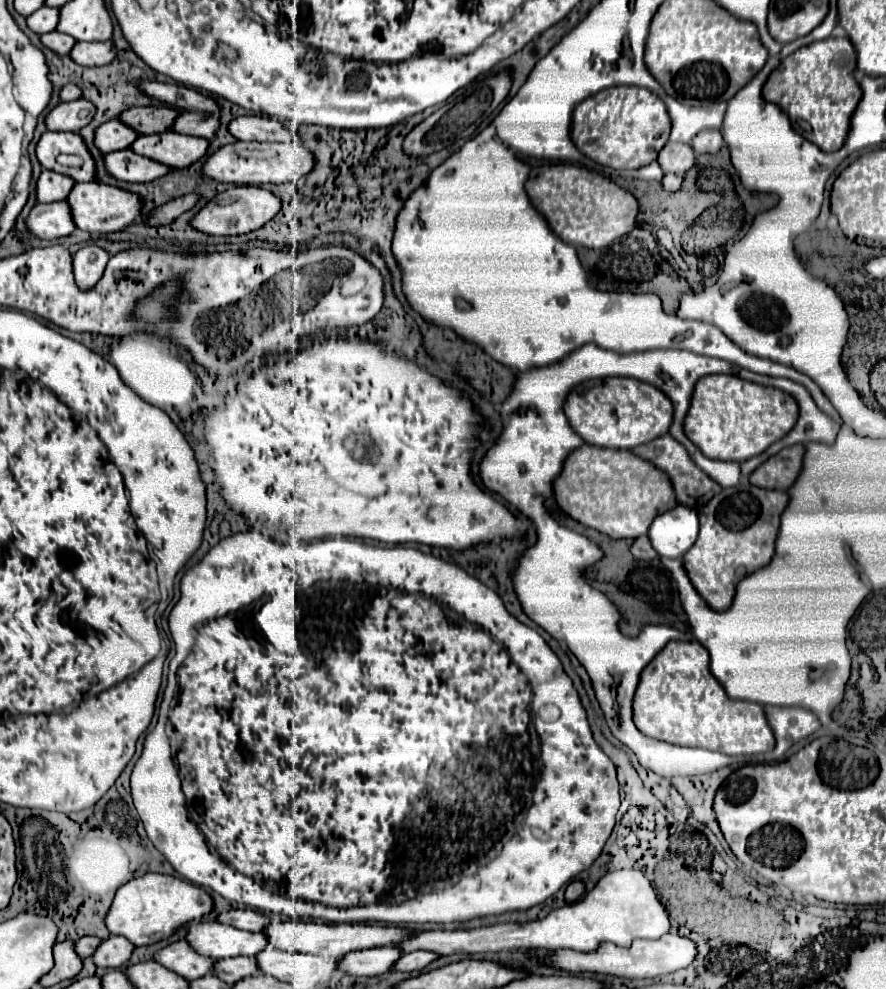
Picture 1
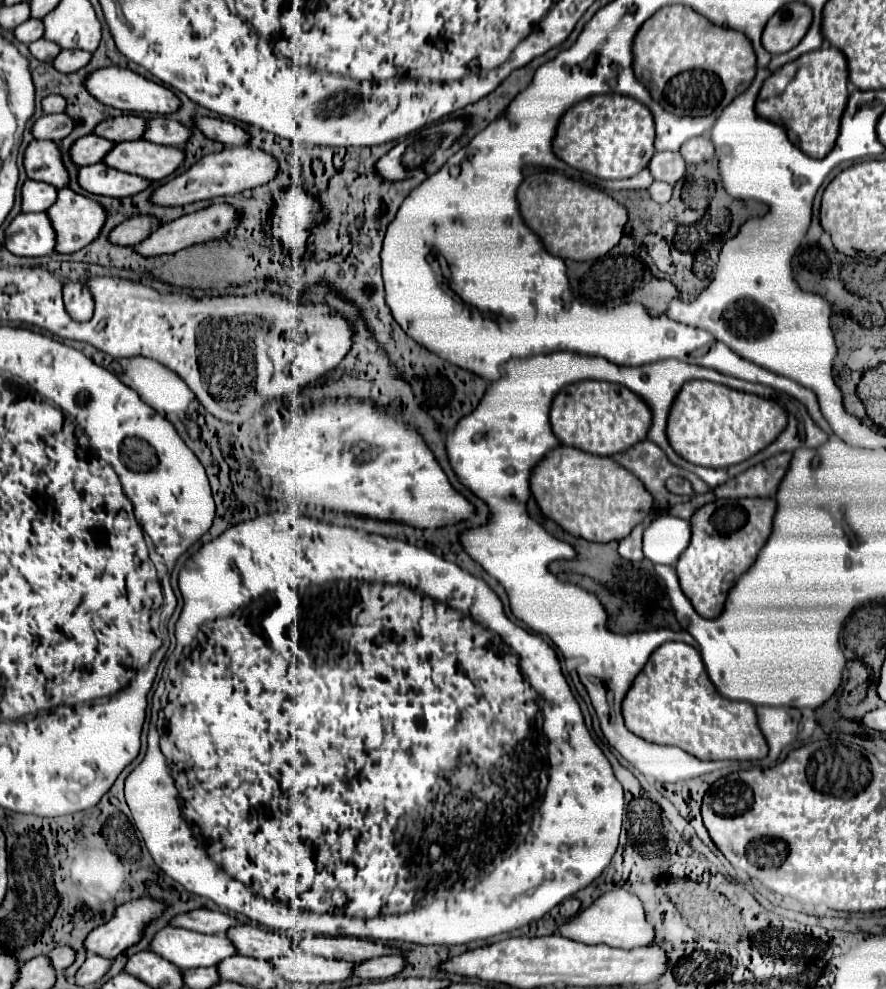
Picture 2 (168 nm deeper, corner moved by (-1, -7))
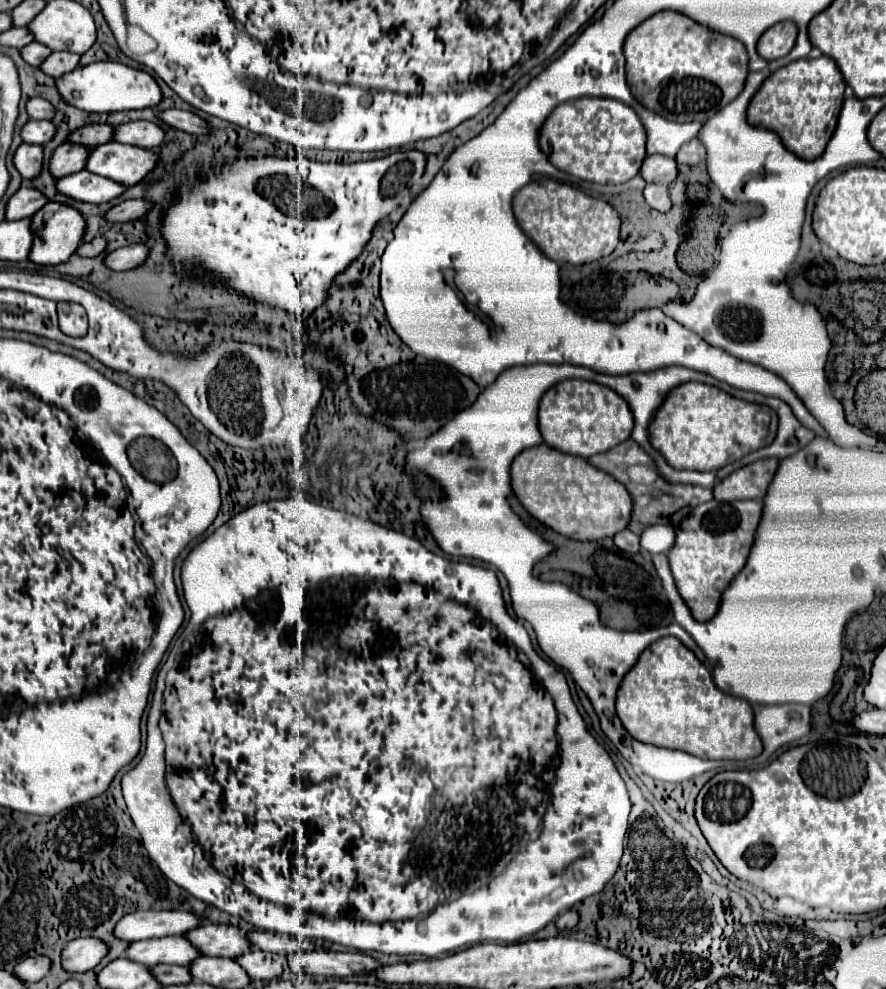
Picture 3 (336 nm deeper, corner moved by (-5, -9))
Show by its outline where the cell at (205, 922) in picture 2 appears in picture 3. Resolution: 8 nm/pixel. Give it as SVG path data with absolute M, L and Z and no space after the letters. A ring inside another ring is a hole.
M133 911L119 919L113 935L121 941L133 943L141 939L185 935L185 931L197 925L199 919L187 911Z

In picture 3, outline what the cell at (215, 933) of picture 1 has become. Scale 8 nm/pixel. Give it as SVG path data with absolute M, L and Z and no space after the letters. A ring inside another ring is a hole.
M161 937L161 939L147 939L135 941L125 949L125 957L141 963L141 965L155 965L155 963L169 963L169 965L189 965L193 959L199 957L199 951L191 947L185 937Z

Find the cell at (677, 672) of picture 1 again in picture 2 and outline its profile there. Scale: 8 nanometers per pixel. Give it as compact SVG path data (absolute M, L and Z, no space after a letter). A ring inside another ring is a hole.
M665 643L649 657L625 695L623 717L627 729L637 737L649 743L675 745L707 761L763 759L769 751L757 725L755 707L719 695L705 673L701 653L687 643Z

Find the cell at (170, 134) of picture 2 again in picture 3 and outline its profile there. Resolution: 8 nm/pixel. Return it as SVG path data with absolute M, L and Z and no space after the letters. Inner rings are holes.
M133 121L133 123L121 123L115 127L115 139L119 143L153 149L161 147L165 141L165 133L159 125L151 121Z

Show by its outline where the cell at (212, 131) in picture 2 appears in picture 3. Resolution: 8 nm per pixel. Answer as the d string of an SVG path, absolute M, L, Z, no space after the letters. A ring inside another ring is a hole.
M167 109L167 111L161 111L159 113L159 119L175 129L183 129L185 133L191 133L191 135L207 135L209 133L209 127L203 119L199 119L195 113L191 111L181 111L181 109Z

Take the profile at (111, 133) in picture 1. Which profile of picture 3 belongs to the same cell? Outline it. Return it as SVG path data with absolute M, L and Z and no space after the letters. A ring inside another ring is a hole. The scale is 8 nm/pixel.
M71 143L59 145L49 159L51 177L61 179L65 175L81 171L87 161L87 155L89 155L87 147L79 147L79 145L71 145Z

